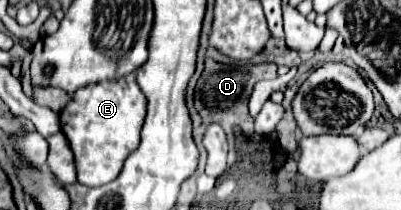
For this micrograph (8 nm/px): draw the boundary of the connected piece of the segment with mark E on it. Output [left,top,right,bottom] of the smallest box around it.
[60,73,146,187]

